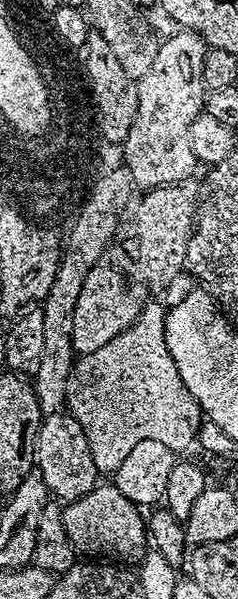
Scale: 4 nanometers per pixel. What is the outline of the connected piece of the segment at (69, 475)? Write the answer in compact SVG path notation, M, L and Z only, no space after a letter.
M69 413L46 416L38 426L33 441L33 455L36 468L46 483L48 492L63 503L80 499L97 485L99 472L92 454L89 453L88 439L84 430Z

